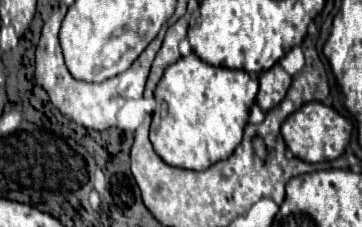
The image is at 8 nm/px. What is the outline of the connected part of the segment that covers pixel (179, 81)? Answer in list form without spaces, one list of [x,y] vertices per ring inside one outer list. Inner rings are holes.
[[[190,53],[188,57],[180,57],[176,63],[166,67],[154,91],[154,99],[164,101],[163,105],[158,107],[152,115],[150,143],[154,151],[168,165],[180,167],[180,169],[192,169],[192,171],[206,171],[214,163],[228,159],[242,141],[242,131],[248,123],[248,113],[250,113],[250,107],[254,105],[257,93],[258,81],[242,69],[212,67],[194,53]]]

